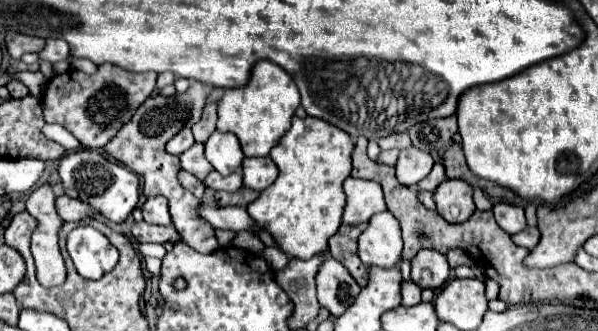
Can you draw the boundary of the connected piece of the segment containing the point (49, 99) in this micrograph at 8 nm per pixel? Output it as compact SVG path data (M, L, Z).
M105 63L95 75L67 71L55 75L43 95L43 115L47 123L63 125L87 149L105 147L115 133L135 115L139 105L153 95L157 73L129 73L117 65Z

